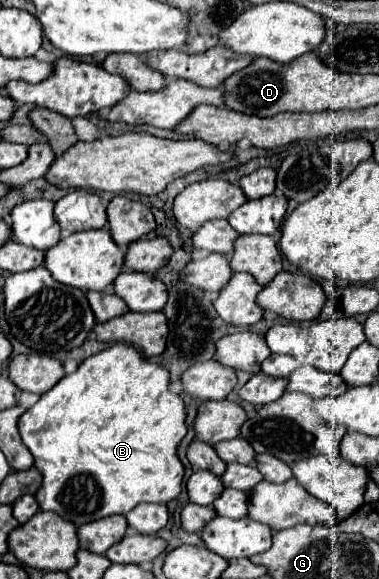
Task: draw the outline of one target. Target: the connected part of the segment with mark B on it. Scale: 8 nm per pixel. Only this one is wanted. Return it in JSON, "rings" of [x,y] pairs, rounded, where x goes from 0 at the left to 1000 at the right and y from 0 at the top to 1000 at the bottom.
{"rings":[[[301,594],[227,618],[201,642],[169,649],[142,670],[69,708],[47,725],[58,767],[90,788],[90,808],[111,819],[95,864],[111,881],[137,881],[195,908],[216,908],[296,888],[338,888],[375,867],[438,870],[475,853],[485,808],[464,791],[464,770],[491,750],[491,708],[470,680],[443,674],[443,639],[380,622],[359,601]]]}

